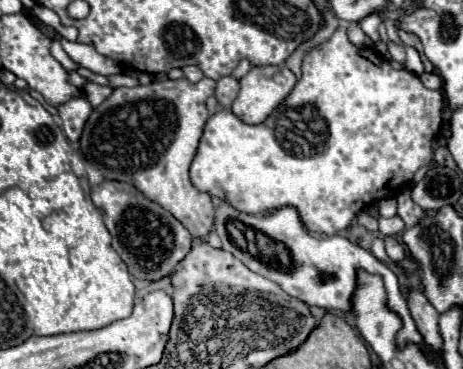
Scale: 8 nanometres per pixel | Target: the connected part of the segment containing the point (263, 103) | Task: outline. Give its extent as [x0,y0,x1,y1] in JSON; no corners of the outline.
[232,66,296,124]

